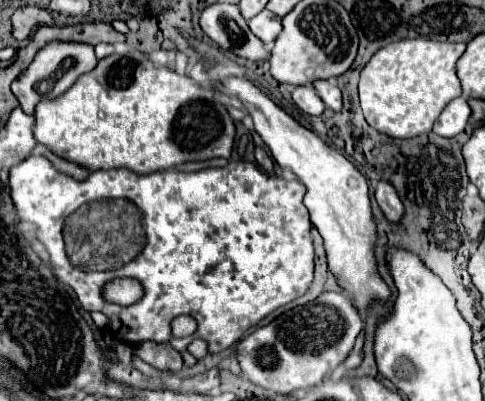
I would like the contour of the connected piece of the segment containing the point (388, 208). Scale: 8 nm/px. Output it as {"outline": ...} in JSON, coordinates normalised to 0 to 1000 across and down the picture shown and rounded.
{"outline":[[[779,451],[771,491],[775,491],[784,521],[792,526],[796,546],[808,551],[808,556],[821,556],[821,546],[833,531],[833,521],[829,521],[829,501],[825,501],[816,471],[804,456],[796,456],[796,451]]]}

